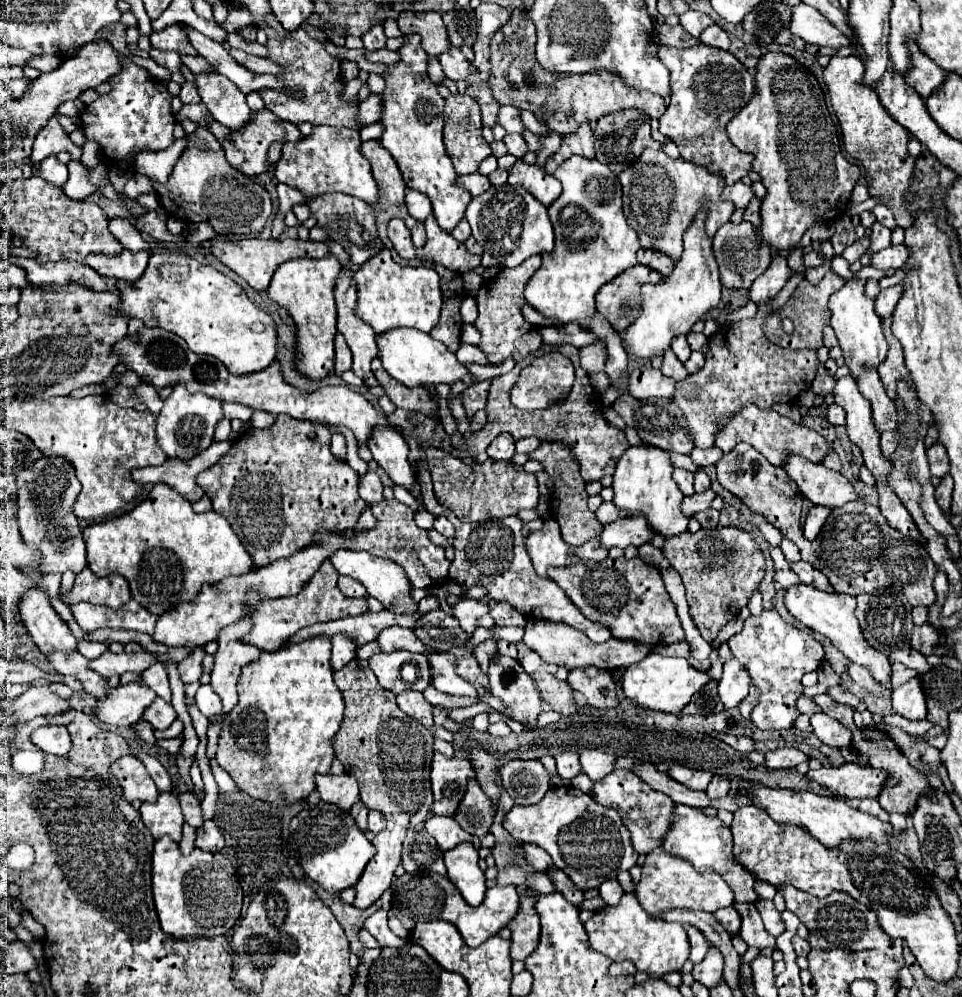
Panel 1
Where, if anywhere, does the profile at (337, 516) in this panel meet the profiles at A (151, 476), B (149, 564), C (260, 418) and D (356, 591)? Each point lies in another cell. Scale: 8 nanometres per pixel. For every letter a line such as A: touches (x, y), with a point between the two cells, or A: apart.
A: touches (209, 467)
B: touches (235, 535)
C: touches (265, 428)
D: apart

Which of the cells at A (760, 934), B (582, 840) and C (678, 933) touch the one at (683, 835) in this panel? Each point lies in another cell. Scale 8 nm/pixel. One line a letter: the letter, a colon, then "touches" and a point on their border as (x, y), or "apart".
A: touches (744, 902)
B: apart
C: apart

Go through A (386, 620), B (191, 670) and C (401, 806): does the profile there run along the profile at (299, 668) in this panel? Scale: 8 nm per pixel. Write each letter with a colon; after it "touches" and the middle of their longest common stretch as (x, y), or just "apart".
A: touches (311, 637)
B: apart
C: touches (342, 713)

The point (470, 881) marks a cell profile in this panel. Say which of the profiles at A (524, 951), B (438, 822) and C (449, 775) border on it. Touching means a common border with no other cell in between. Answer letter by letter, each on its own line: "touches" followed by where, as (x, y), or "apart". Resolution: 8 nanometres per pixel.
A: apart
B: touches (457, 845)
C: apart

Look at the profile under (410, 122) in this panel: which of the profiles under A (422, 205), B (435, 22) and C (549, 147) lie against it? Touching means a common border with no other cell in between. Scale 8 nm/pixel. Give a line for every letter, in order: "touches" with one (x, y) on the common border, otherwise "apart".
A: touches (425, 195)
B: touches (420, 42)
C: apart

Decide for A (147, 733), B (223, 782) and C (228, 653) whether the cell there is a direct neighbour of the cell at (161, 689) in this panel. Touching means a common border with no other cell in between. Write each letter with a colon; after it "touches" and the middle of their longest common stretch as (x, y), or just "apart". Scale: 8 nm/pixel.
A: apart
B: apart
C: apart

